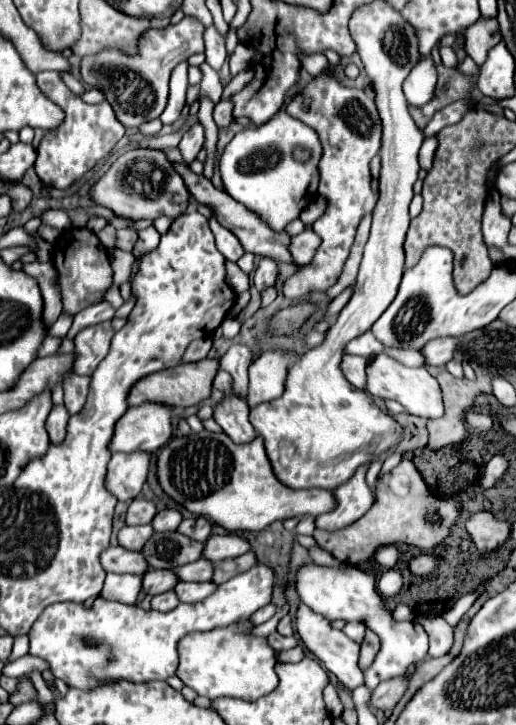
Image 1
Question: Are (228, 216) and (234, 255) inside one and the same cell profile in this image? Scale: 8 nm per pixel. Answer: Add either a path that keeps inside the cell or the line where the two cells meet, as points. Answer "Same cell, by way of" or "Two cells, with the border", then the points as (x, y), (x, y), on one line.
Two cells, with the border (213, 215), (217, 217), (217, 220), (227, 230), (230, 230), (237, 236), (244, 252)

